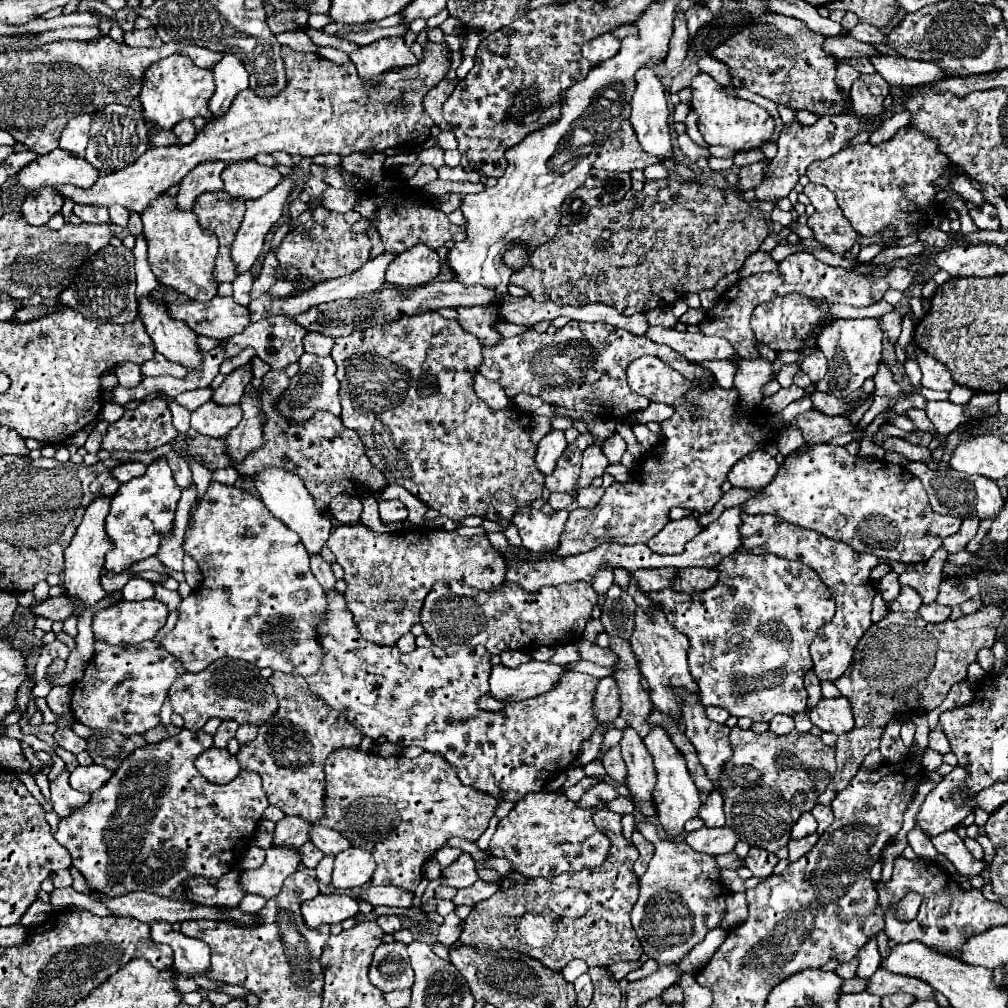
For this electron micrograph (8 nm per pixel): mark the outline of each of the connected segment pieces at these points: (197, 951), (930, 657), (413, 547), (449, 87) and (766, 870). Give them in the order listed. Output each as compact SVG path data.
M153 923L151 937L155 943L165 943L173 949L175 969L181 975L193 977L209 971L209 947L201 939L191 939L179 931L173 931L169 923Z
M997 601L983 603L975 613L957 621L927 623L917 615L889 613L883 621L871 625L857 643L849 669L835 679L837 689L853 707L855 729L837 739L837 771L817 803L829 805L847 787L865 755L879 749L881 733L891 719L911 719L915 713L927 713L943 703L951 685L965 679L969 663L975 661L975 653L983 647L993 647L1003 615L1005 601Z
M363 523L355 525L339 525L329 541L327 547L337 557L337 563L345 571L345 603L347 609L353 613L353 621L359 629L359 633L377 645L395 645L405 633L411 631L415 623L419 623L419 611L423 607L423 601L427 593L431 591L433 583L437 579L461 579L465 585L471 585L475 589L493 591L505 581L507 563L497 551L491 547L487 533L473 535L473 537L461 537L457 531L443 531L443 529L431 529L431 527L413 527L407 531L395 531L391 535L373 533Z
M451 53L451 67L449 67L445 79L443 79L441 83L437 83L437 87L433 87L433 89L425 95L425 99L423 99L423 107L425 107L427 115L429 115L429 117L435 121L435 125L441 127L441 129L447 129L447 123L445 123L443 113L441 113L441 107L443 107L445 99L447 99L447 97L453 93L453 89L455 89L455 83L457 83L455 69L457 69L459 63L461 63L461 59L459 59L455 53Z
M751 847L749 855L745 857L745 865L753 871L755 877L769 877L777 863L779 859L775 857L775 853L767 853L765 849L757 849L757 847Z

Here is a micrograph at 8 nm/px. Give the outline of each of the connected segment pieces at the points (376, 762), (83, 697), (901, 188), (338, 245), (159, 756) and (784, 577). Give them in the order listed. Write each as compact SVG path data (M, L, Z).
M339 749L333 751L325 761L327 773L327 793L325 793L325 819L317 821L319 825L333 827L353 847L365 849L373 853L377 861L377 869L373 873L371 885L395 885L409 893L417 889L421 883L423 865L429 857L435 855L441 847L447 845L451 837L463 837L475 843L489 825L493 817L497 799L477 791L473 787L461 785L455 775L455 767L451 767L441 755L435 753L421 753L415 759L407 757L381 757L377 753L363 753L355 749Z
M103 641L95 643L95 657L91 659L91 663L85 669L83 679L73 687L73 715L77 721L81 721L83 725L91 727L91 729L99 729L99 731L117 731L125 737L129 735L143 735L145 731L157 727L161 723L161 705L167 697L169 687L173 685L173 681L183 673L183 669L179 669L181 663L177 659L173 659L173 655L169 655L161 645L157 645L155 641L145 641L139 645L109 645Z
M913 127L899 129L889 141L881 145L857 145L837 155L815 161L807 167L807 177L815 185L823 185L837 195L837 203L843 215L853 223L853 229L859 235L871 237L877 235L887 225L897 227L897 237L917 235L919 223L931 223L939 213L935 195L941 191L935 187L935 179L941 175L949 175L955 179L957 175L947 173L949 159L937 151L935 139L927 139Z
M329 213L327 219L319 223L317 227L313 227L313 221L307 221L305 225L299 225L297 229L293 229L283 239L283 243L277 249L277 261L281 269L277 271L277 279L287 279L283 271L297 269L299 285L295 285L295 289L289 295L299 295L303 291L309 291L311 287L315 287L317 283L325 279L337 279L337 277L351 275L363 263L369 261L369 253L371 253L369 237L355 233L351 225L345 221L343 213Z
M181 729L179 735L169 737L161 743L155 745L145 745L137 751L133 751L129 757L123 759L121 767L115 771L115 775L109 779L109 783L105 783L105 787L101 787L99 791L93 793L91 803L87 803L85 807L77 809L71 817L61 819L59 829L55 833L55 839L59 841L59 845L63 845L71 857L73 857L73 867L77 867L81 871L81 875L87 881L87 887L95 893L101 893L105 897L119 897L131 891L145 891L145 893L155 893L155 895L163 895L163 897L173 897L173 899L185 899L183 895L183 881L191 879L191 877L221 877L225 873L229 873L231 869L235 869L239 865L239 855L245 849L245 845L249 845L249 841L255 837L257 833L257 823L263 817L263 811L269 807L269 799L265 795L265 789L261 785L261 775L256 772L242 770L237 777L226 785L215 785L201 779L201 775L197 773L193 761L207 751L213 745L213 737L207 735L205 731L189 731L189 729Z
M733 553L729 559L721 559L715 569L719 577L709 591L685 595L667 587L665 591L649 593L651 603L661 607L667 621L689 639L689 671L699 685L703 705L723 707L733 717L749 717L751 721L771 721L779 713L793 717L805 711L807 691L803 675L813 667L809 645L817 631L835 615L831 591L809 565L777 555Z

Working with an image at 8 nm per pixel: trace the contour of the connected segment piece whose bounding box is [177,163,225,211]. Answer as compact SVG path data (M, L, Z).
M199 163L193 171L189 171L189 175L185 175L185 179L181 181L181 189L177 193L179 207L183 211L189 211L201 193L223 189L223 169L225 163Z

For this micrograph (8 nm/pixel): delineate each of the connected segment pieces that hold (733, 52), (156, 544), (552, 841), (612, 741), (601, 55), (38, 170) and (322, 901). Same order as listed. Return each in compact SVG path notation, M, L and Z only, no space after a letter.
M763 13L755 19L755 23L743 31L739 31L737 35L729 37L725 43L717 45L711 51L711 57L725 63L729 67L731 73L731 85L737 89L749 89L753 93L759 93L761 97L771 99L777 105L785 105L793 111L811 111L817 117L821 115L841 115L841 111L851 111L851 103L849 103L849 95L845 95L839 85L835 83L836 63L837 59L833 59L833 55L825 53L821 49L821 43L825 41L825 35L811 31L803 21L795 19L795 17L787 17L787 15L779 15L779 13Z
M157 459L147 467L143 477L123 483L111 499L111 511L105 519L105 531L115 547L105 555L107 571L123 571L133 563L155 555L161 547L161 539L171 533L175 509L181 499L181 489L173 481L173 473L165 459Z
M561 791L557 793L529 793L517 807L499 821L497 831L489 843L493 857L503 857L513 863L513 871L537 879L555 877L561 873L575 873L583 867L599 867L611 841L593 825L591 809L581 809L569 801Z
M611 729L611 731L607 731L607 733L605 733L605 739L603 739L601 753L599 753L599 757L597 757L597 759L601 759L601 757L603 757L603 753L605 753L605 747L617 745L617 743L621 741L621 735L623 735L623 729Z
M605 33L605 35L599 35L597 39L585 43L581 47L581 53L591 63L591 67L595 67L597 63L603 63L605 59L611 59L619 51L619 47L621 47L621 41L613 35L609 35L609 33Z
M55 149L47 155L33 159L17 175L17 185L25 189L41 189L45 185L63 185L71 183L77 187L91 187L97 181L99 173L83 157L73 157L65 149Z
M319 893L315 899L309 899L301 905L303 921L309 929L317 929L321 925L343 923L349 917L355 917L359 911L357 899L339 893Z

